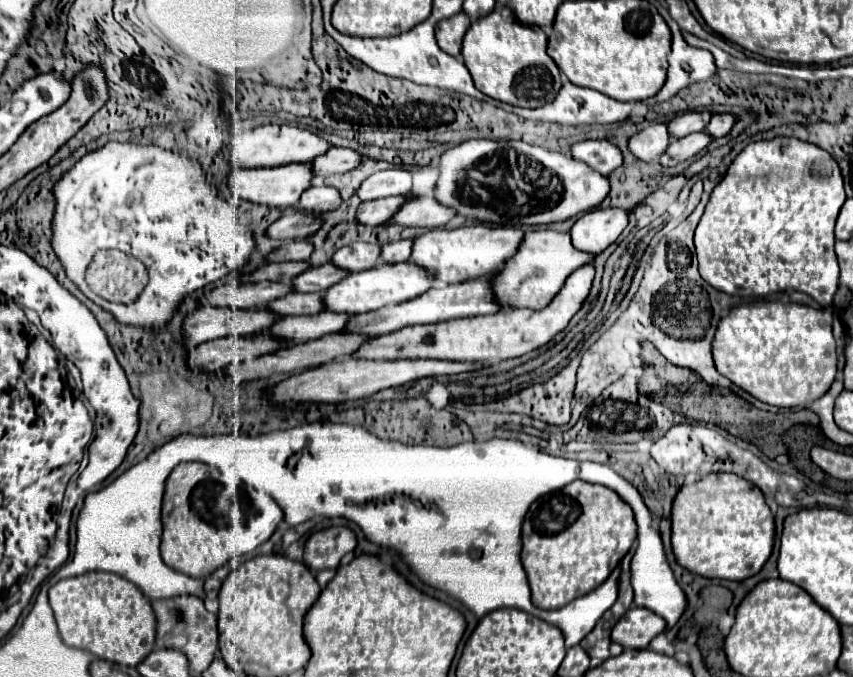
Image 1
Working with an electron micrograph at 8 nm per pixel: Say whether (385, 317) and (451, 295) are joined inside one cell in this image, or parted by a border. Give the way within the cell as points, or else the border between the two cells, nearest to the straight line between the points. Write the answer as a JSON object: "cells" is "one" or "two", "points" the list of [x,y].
{"cells":"one","points":[[418,310]]}

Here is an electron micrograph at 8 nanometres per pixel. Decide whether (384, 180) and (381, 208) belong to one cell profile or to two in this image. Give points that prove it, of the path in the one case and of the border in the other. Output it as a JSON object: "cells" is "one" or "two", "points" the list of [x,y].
{"cells":"two","points":[[360,202],[389,198],[392,196],[409,195]]}

